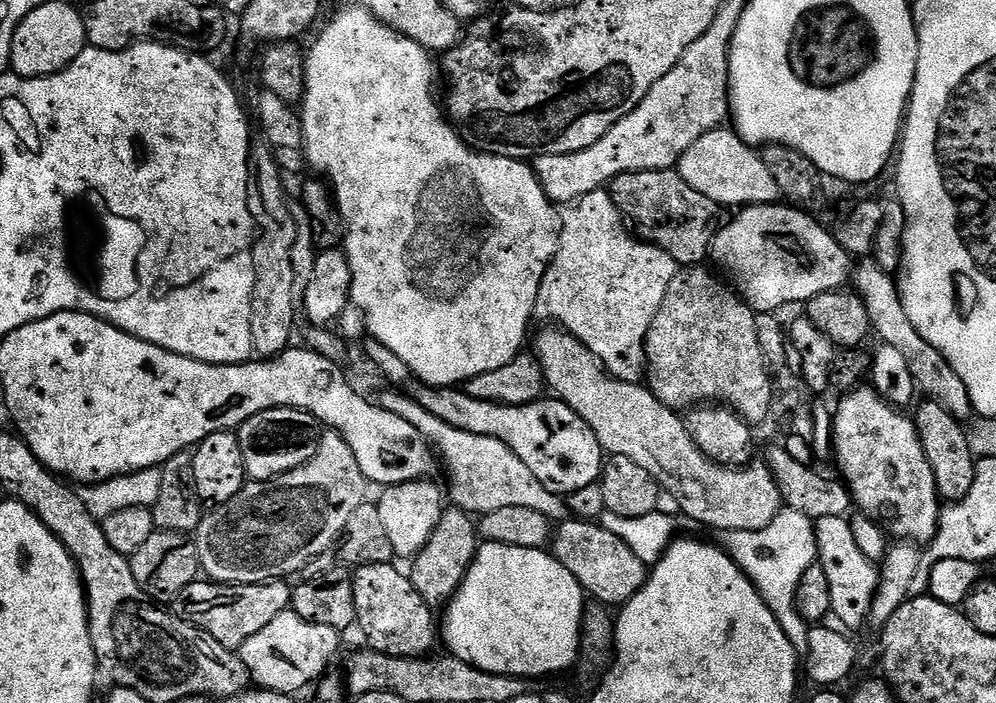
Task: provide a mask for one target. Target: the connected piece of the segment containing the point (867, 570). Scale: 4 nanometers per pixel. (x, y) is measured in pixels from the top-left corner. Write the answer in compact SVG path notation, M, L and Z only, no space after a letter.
M847 517L822 518L815 522L816 550L818 562L826 570L830 583L832 612L838 615L846 626L854 632L859 631L871 615L873 596L877 590L879 571L877 567L860 552L850 521Z

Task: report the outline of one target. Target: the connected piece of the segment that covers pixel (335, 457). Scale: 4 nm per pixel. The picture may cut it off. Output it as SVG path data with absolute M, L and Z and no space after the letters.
M325 431L314 458L269 480L249 479L230 502L217 504L201 515L194 533L201 573L218 584L264 584L268 580L292 578L315 556L322 555L331 544L333 547L339 541L354 510L366 503L364 495L368 488L370 482L362 474L354 450L350 450L339 432Z

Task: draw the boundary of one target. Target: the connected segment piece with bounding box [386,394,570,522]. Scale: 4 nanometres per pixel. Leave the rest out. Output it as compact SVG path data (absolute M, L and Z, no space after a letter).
M408 394L390 397L386 400L386 406L394 414L398 414L398 418L406 418L406 422L410 422L410 426L414 426L418 434L422 434L433 453L439 459L440 456L444 459L444 468L448 471L449 482L452 483L451 503L463 512L481 517L490 514L490 510L523 506L526 510L538 510L538 514L553 522L569 519L567 506L556 504L557 493L542 486L538 478L534 478L534 474L526 470L526 462L522 462L518 454L514 454L514 450L506 446L506 442L452 428L450 422L444 422L442 418L428 413Z

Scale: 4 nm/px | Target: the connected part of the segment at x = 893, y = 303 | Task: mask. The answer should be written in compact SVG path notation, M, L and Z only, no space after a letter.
M863 259L859 264L861 265L857 270L855 267L852 278L853 285L856 284L854 285L854 290L866 306L867 313L870 314L873 331L877 337L880 336L879 341L894 347L894 350L900 351L901 355L905 356L905 361L909 365L910 374L913 374L917 387L923 393L924 391L929 392L927 395L931 399L936 400L944 409L950 411L950 414L953 414L956 420L961 422L969 421L967 419L969 417L971 419L974 413L972 410L972 403L966 391L966 386L962 383L962 378L954 372L954 368L946 362L942 354L939 354L934 346L926 342L926 340L918 334L914 326L911 325L910 318L906 315L905 307L902 306L899 285L895 282L895 279L889 273L881 270L873 259Z

